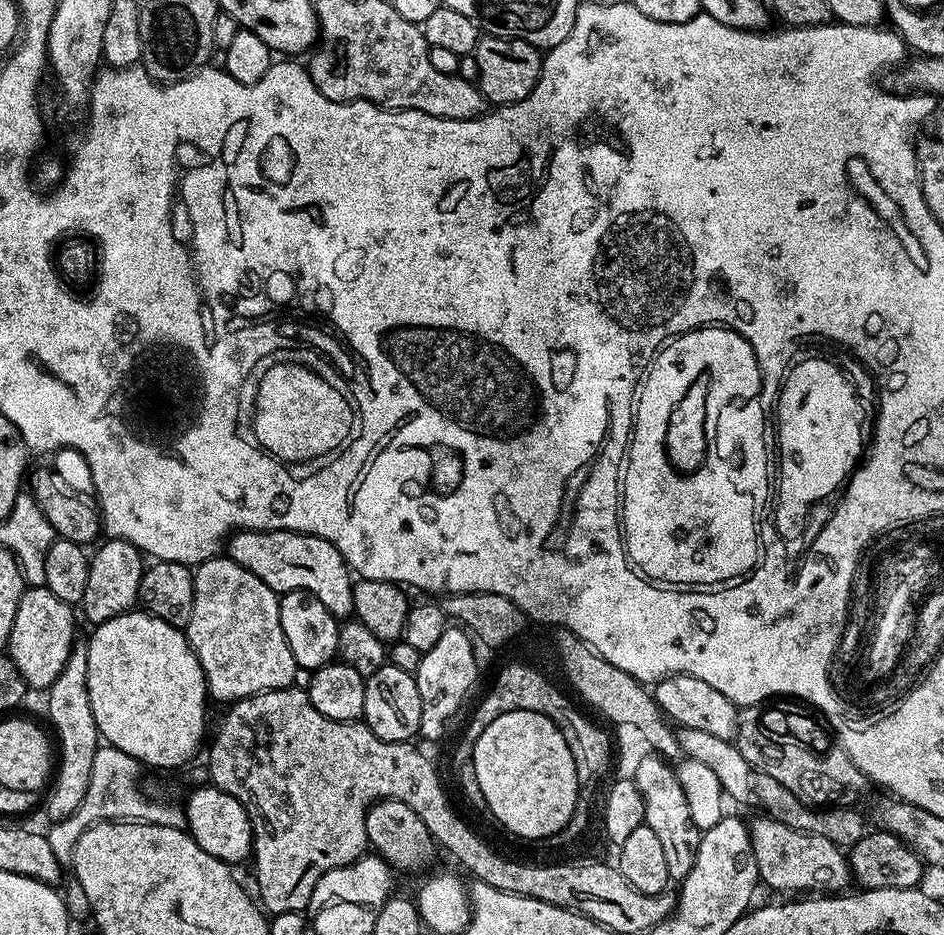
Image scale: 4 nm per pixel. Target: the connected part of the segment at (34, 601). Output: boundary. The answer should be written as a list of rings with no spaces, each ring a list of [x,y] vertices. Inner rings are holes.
[[[43,586],[25,587],[14,614],[14,622],[10,626],[10,634],[6,645],[6,655],[14,662],[20,677],[29,689],[47,690],[58,678],[58,674],[66,666],[68,655],[72,653],[72,612],[73,605],[62,602],[62,598],[54,598],[50,590]]]

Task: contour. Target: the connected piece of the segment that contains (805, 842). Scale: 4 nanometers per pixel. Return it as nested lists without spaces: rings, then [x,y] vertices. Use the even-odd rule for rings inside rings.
[[[760,814],[756,821],[751,821],[752,853],[756,859],[759,883],[776,892],[796,892],[792,894],[816,894],[819,888],[825,888],[825,893],[836,894],[850,884],[850,860],[847,855],[830,838],[822,838],[818,834],[803,832],[797,828],[786,826],[780,820],[767,814]]]

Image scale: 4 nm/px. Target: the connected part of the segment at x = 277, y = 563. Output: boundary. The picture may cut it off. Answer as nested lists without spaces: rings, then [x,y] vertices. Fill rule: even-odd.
[[[237,530],[227,537],[226,556],[242,566],[242,570],[250,570],[254,578],[262,578],[266,586],[276,593],[285,590],[303,590],[312,593],[337,618],[348,618],[353,615],[352,585],[353,573],[342,554],[330,542],[305,532],[253,532]]]

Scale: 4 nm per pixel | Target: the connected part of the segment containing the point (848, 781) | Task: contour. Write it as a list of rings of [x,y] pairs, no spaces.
[[[748,706],[739,713],[734,743],[736,749],[760,772],[770,774],[774,782],[782,782],[796,794],[800,801],[809,807],[821,807],[837,803],[842,795],[841,803],[851,805],[858,794],[868,787],[868,778],[863,769],[857,767],[855,761],[849,758],[845,747],[838,744],[831,745],[823,754],[815,753],[804,748],[788,736],[779,737],[778,734],[768,734],[760,725],[761,709]]]

